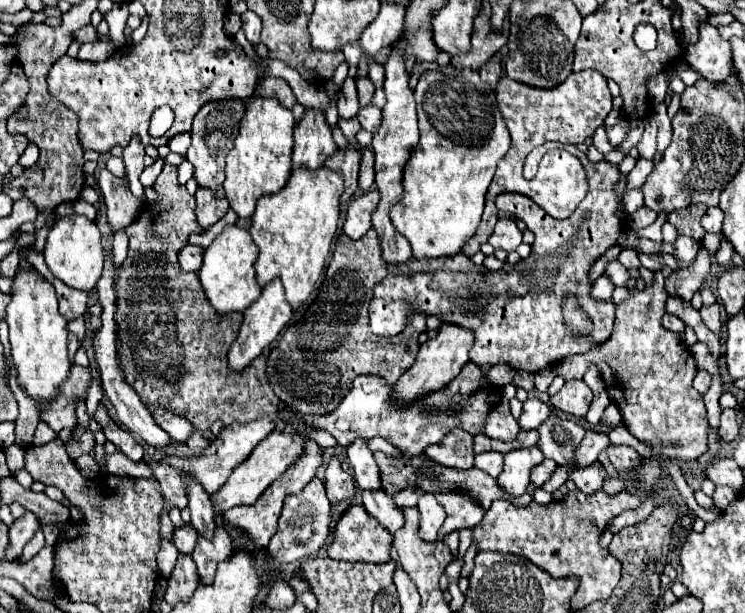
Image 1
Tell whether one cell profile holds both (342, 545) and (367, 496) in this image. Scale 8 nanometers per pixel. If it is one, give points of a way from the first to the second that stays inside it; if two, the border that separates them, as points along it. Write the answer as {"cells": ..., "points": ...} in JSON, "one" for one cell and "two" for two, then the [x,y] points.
{"cells":"two","points":[[362,506],[374,519],[376,519],[378,523],[380,523],[382,527],[384,527],[385,530],[388,530],[390,533],[393,534]]}

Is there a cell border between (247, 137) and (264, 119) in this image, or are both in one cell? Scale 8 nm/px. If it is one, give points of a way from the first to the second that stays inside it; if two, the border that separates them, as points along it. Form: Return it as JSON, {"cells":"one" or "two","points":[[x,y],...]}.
{"cells":"one","points":[[261,133]]}

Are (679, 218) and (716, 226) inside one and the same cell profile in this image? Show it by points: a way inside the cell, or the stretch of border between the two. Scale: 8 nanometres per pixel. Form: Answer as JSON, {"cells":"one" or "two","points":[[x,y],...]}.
{"cells":"two","points":[[705,234],[704,228],[701,224],[701,220],[703,219],[703,216],[706,214],[706,211],[709,208]]}

